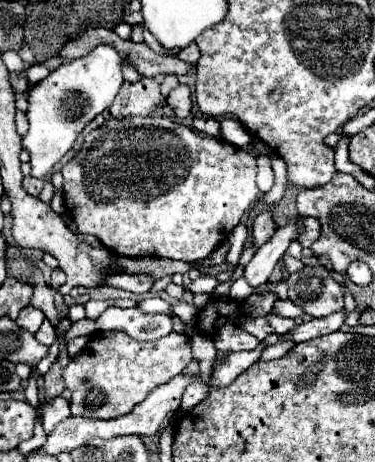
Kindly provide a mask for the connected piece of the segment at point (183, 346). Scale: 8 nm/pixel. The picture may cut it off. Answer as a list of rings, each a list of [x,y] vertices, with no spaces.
[[[123,331],[97,333],[63,369],[65,387],[71,391],[71,415],[89,419],[115,419],[127,415],[157,385],[179,375],[191,361],[189,337],[175,331],[155,341],[137,341]]]

